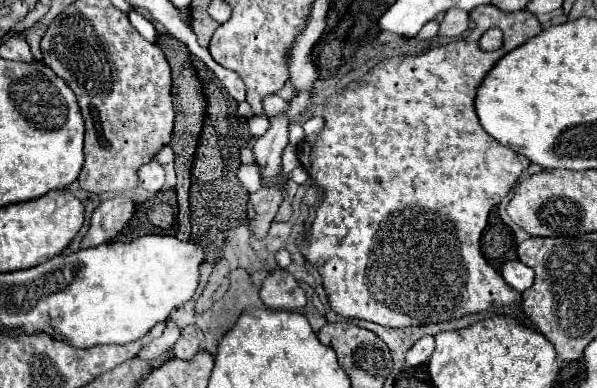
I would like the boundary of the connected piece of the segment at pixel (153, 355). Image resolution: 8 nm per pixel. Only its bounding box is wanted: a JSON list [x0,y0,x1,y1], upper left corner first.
[138,319,180,361]

